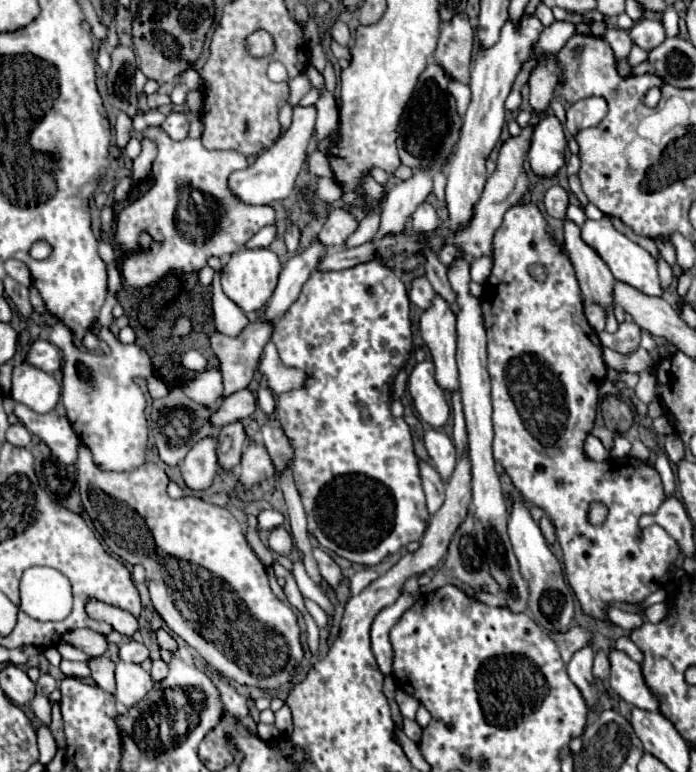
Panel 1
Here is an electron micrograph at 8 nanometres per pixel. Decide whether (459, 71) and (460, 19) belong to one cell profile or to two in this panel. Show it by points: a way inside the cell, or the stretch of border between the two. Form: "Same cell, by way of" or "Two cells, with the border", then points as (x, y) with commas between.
Same cell, by way of (461, 46)

